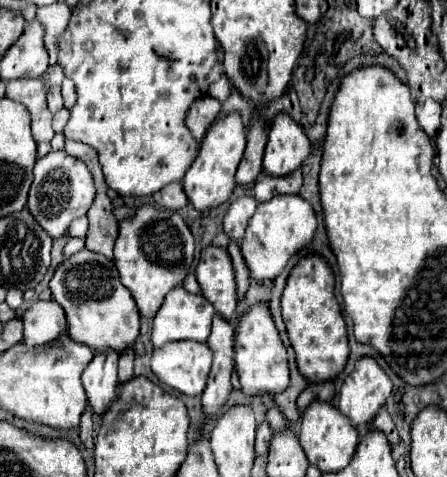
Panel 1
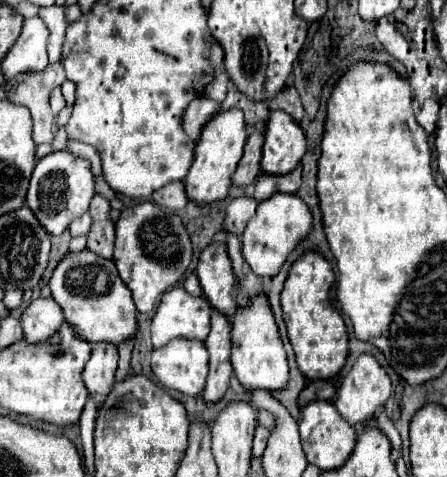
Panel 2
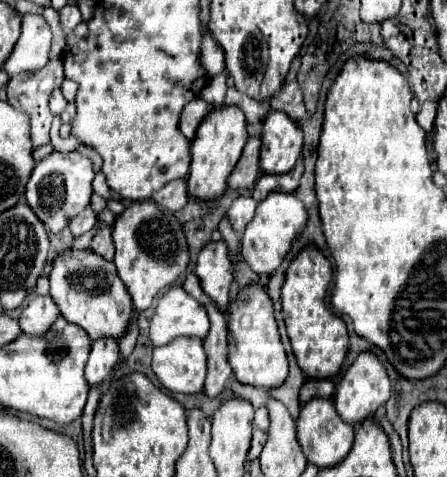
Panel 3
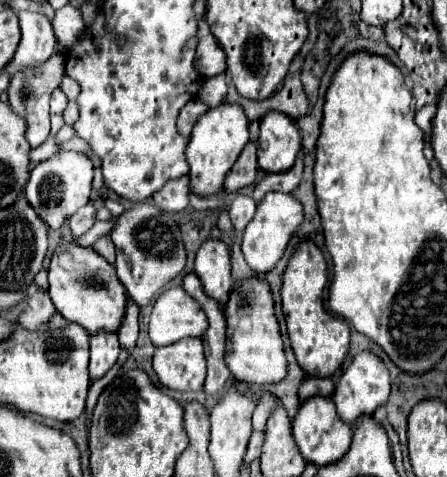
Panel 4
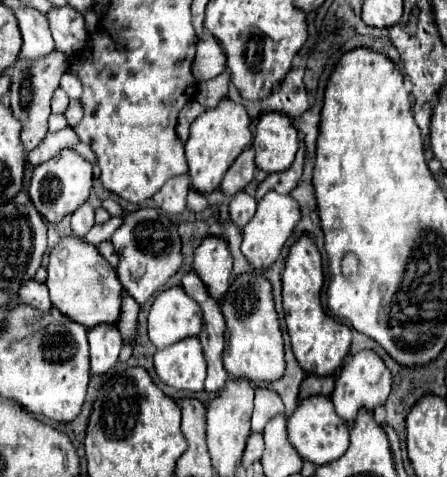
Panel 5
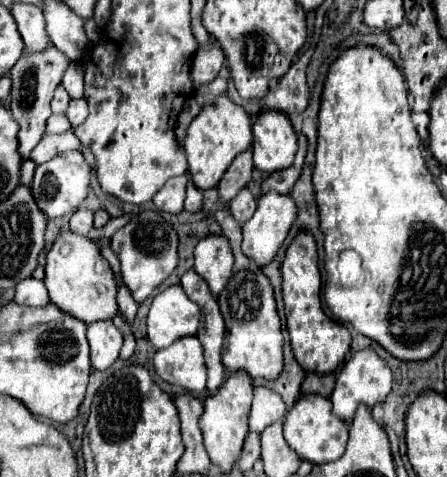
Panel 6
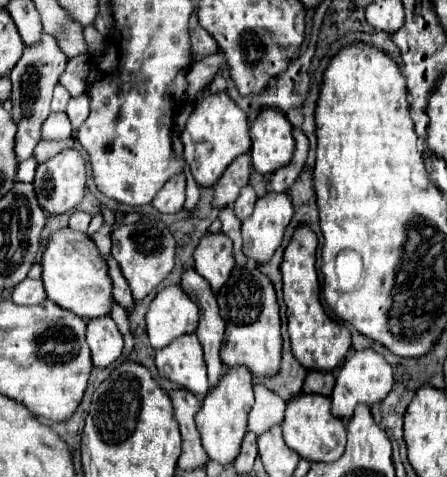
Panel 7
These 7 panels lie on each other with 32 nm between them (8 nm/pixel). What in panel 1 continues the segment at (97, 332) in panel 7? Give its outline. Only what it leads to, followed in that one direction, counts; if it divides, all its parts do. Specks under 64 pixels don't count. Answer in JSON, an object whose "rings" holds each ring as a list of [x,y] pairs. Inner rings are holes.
{"rings":[[[96,352],[82,374],[82,384],[88,394],[88,402],[98,418],[104,412],[104,408],[112,402],[112,398],[116,398],[118,386],[116,370],[118,370],[116,352]]]}

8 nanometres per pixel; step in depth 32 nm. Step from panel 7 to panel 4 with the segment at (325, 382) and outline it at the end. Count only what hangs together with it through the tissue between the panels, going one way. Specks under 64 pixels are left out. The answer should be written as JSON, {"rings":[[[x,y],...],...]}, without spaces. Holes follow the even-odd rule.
{"rings":[[[304,378],[300,386],[300,400],[312,398],[312,396],[332,396],[334,392],[334,380],[332,378]]]}

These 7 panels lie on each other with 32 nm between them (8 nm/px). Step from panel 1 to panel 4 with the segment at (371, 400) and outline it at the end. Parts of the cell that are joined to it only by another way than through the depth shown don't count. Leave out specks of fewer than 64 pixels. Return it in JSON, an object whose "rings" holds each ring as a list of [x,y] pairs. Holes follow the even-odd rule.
{"rings":[[[364,350],[360,354],[356,354],[354,360],[350,362],[350,366],[342,372],[340,380],[336,382],[336,390],[332,394],[332,400],[336,404],[338,416],[344,422],[354,424],[358,420],[358,416],[372,414],[376,410],[376,406],[386,404],[388,396],[390,396],[390,372],[388,372],[388,368],[382,364],[382,360],[376,354],[372,354],[370,350]]]}

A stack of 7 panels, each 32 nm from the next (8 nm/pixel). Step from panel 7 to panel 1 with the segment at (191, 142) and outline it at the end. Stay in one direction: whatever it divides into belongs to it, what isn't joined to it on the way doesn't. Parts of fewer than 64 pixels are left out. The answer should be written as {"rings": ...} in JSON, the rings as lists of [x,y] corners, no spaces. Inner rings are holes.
{"rings":[[[232,112],[228,116],[218,116],[206,130],[206,134],[200,142],[198,156],[194,158],[192,166],[188,168],[188,172],[182,180],[186,196],[194,204],[194,208],[198,208],[198,210],[212,208],[230,198],[230,194],[236,186],[234,172],[240,164],[242,154],[244,154],[244,124],[240,120],[240,112]]]}

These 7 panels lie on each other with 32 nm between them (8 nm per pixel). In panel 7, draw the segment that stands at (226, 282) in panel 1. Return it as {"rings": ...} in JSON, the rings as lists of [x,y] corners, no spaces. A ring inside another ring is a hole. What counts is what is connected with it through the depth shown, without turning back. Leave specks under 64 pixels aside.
{"rings":[[[216,232],[216,234],[206,234],[196,252],[194,252],[194,268],[200,276],[204,276],[210,284],[210,288],[214,292],[218,292],[224,284],[224,280],[228,280],[232,268],[234,268],[234,242],[224,234],[224,232]]]}

